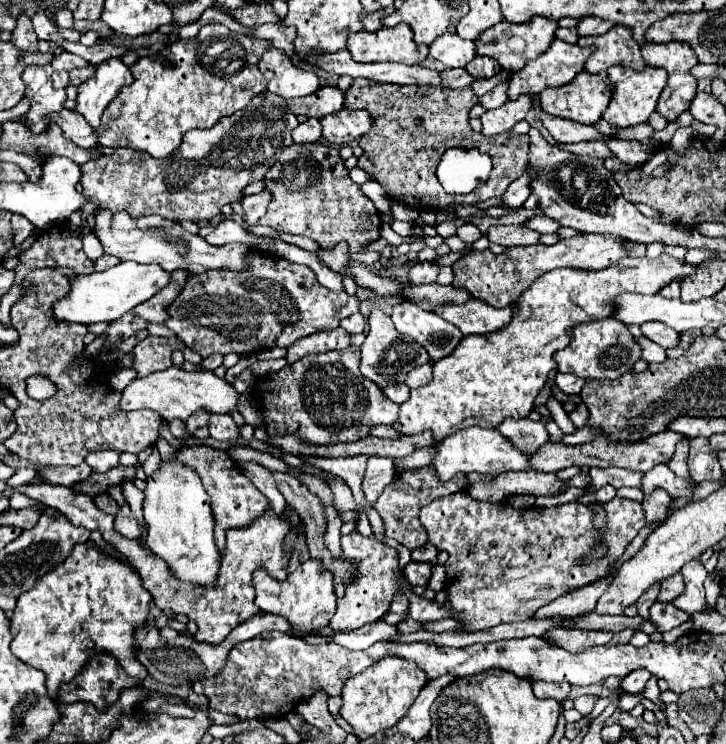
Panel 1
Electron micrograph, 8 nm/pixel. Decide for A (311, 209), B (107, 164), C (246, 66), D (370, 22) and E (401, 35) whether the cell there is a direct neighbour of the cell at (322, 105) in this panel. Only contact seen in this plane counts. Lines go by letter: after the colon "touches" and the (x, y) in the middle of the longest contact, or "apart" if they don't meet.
A: apart
B: touches (289, 109)
C: apart
D: apart
E: apart

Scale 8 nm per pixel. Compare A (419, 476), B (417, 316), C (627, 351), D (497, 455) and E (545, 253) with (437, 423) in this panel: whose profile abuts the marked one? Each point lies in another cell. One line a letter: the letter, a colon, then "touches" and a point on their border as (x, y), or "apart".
A: apart
B: touches (450, 352)
C: touches (571, 337)
D: touches (464, 428)
E: touches (567, 267)

